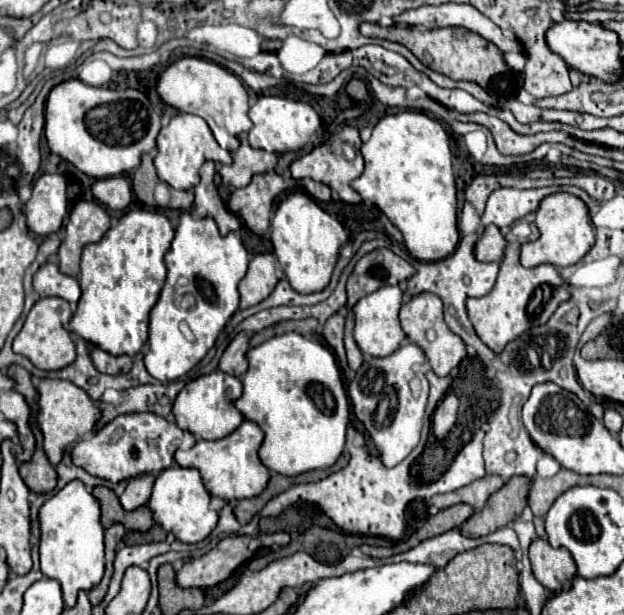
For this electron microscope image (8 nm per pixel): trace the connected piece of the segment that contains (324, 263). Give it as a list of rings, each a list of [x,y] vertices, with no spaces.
[[[294,191],[288,193],[286,199],[278,205],[272,217],[270,231],[272,231],[270,241],[274,253],[292,289],[296,293],[322,291],[330,283],[332,271],[340,255],[340,247],[348,241],[348,235],[337,217],[324,211],[310,195]]]

